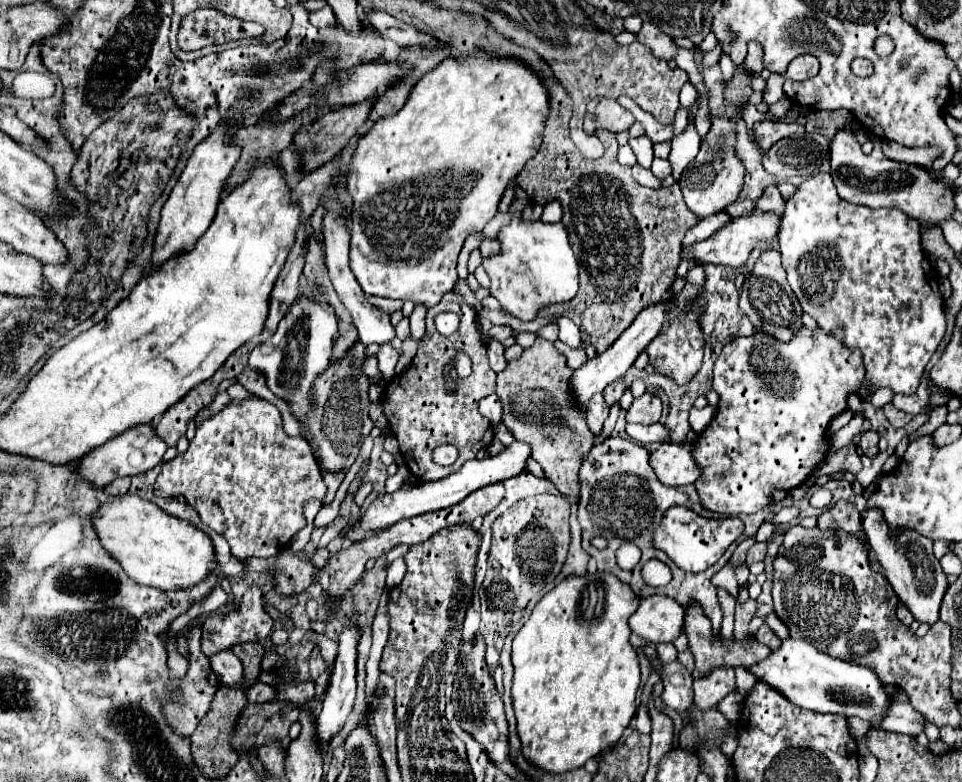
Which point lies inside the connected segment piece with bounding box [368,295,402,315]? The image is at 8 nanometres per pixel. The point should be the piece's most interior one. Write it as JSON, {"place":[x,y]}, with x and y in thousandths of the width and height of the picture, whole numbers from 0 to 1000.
{"place":[404,390]}

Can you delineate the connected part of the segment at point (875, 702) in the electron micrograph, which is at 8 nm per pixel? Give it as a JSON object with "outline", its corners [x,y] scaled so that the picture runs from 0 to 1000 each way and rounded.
{"outline":[[[817,817],[811,830],[802,832],[802,838],[788,850],[778,853],[790,871],[809,881],[819,896],[830,904],[850,909],[850,912],[871,912],[877,917],[890,914],[900,925],[915,925],[923,912],[927,891],[921,886],[921,873],[915,873],[915,866],[904,853],[894,853],[890,848],[881,848],[877,843],[867,843],[848,832],[836,817]]]}

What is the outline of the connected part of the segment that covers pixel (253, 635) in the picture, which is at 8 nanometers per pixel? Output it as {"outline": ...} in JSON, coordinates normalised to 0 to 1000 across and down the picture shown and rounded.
{"outline":[[[262,748],[252,769],[249,769],[249,776],[239,784],[239,786],[218,786],[212,799],[210,799],[210,832],[214,838],[225,838],[233,830],[239,830],[243,827],[243,822],[256,822],[256,820],[272,820],[281,812],[283,807],[283,799],[285,799],[285,792],[274,781],[274,774],[272,774],[272,756],[268,748]]]}

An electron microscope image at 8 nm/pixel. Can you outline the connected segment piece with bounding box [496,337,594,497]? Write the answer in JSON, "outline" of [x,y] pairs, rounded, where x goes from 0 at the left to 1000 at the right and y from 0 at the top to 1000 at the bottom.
{"outline":[[[559,431],[553,444],[545,446],[538,462],[526,467],[516,485],[516,505],[524,520],[522,541],[553,572],[553,584],[565,600],[565,607],[578,618],[584,633],[601,636],[601,602],[607,582],[617,569],[617,554],[609,541],[609,526],[595,510],[595,472],[578,444]]]}

